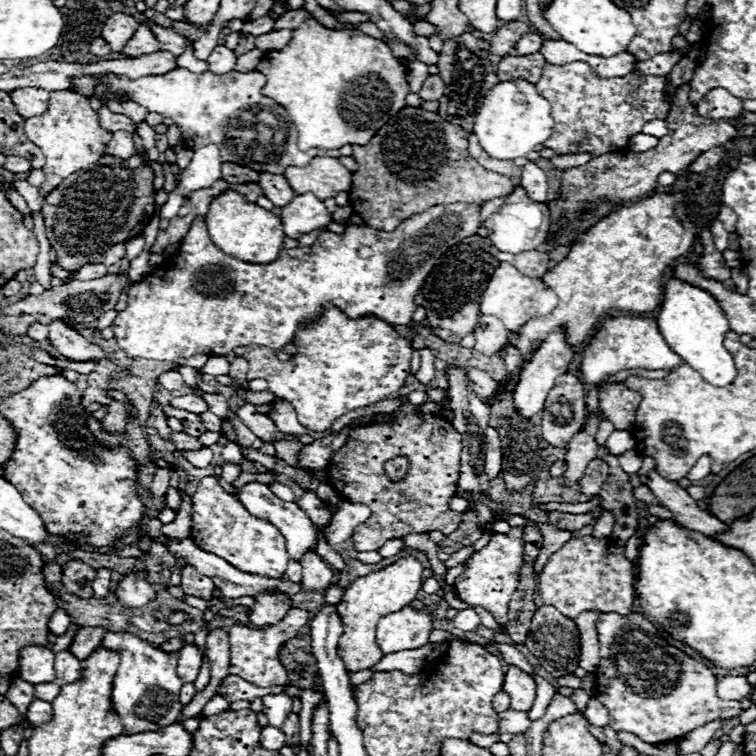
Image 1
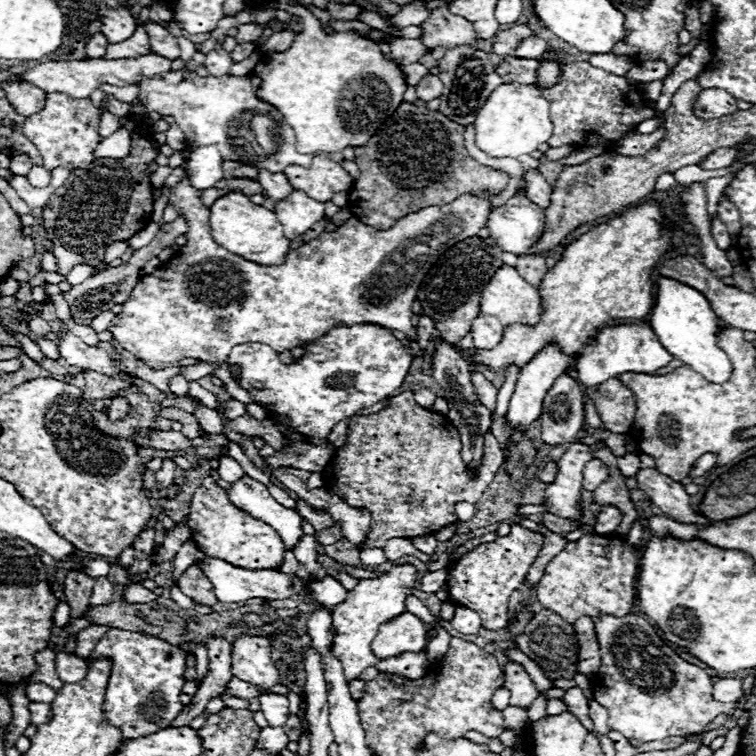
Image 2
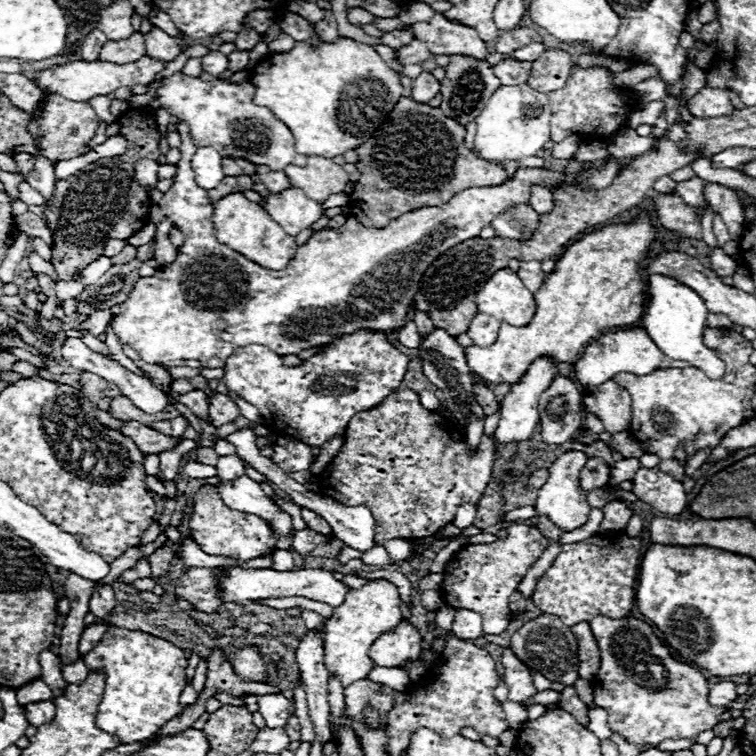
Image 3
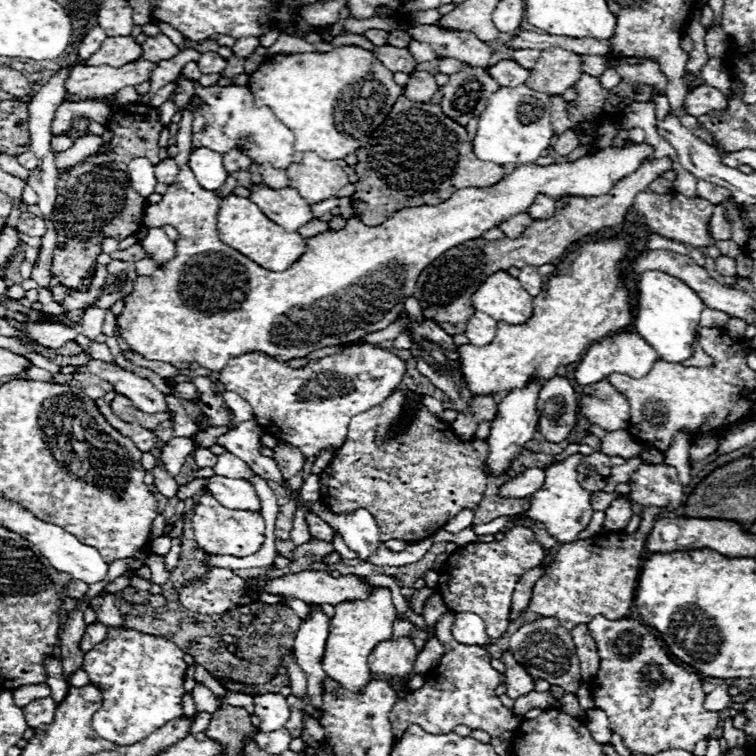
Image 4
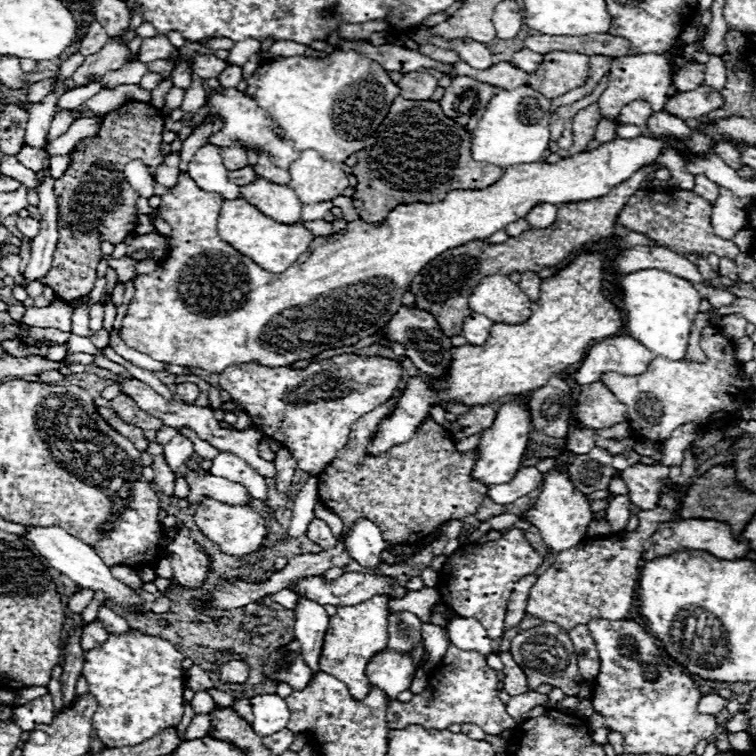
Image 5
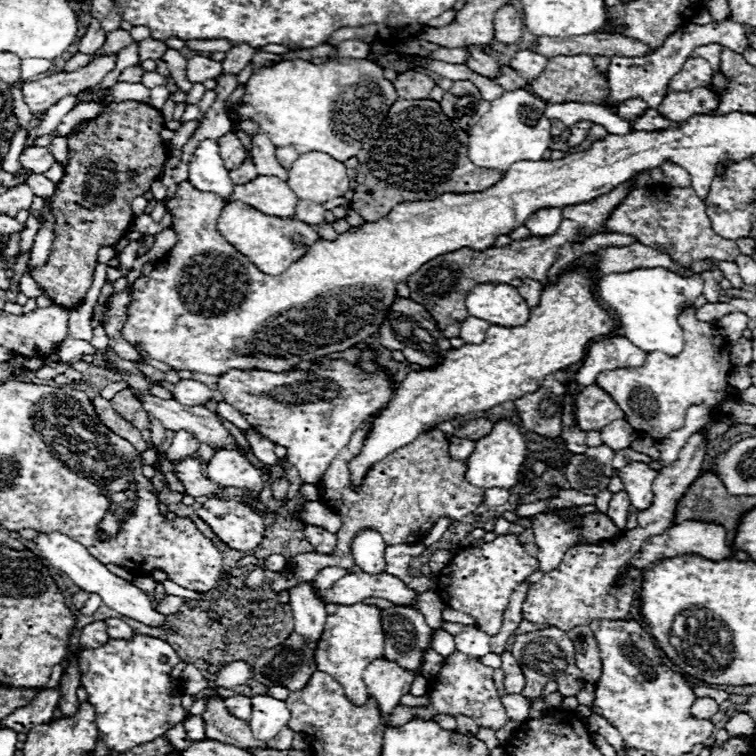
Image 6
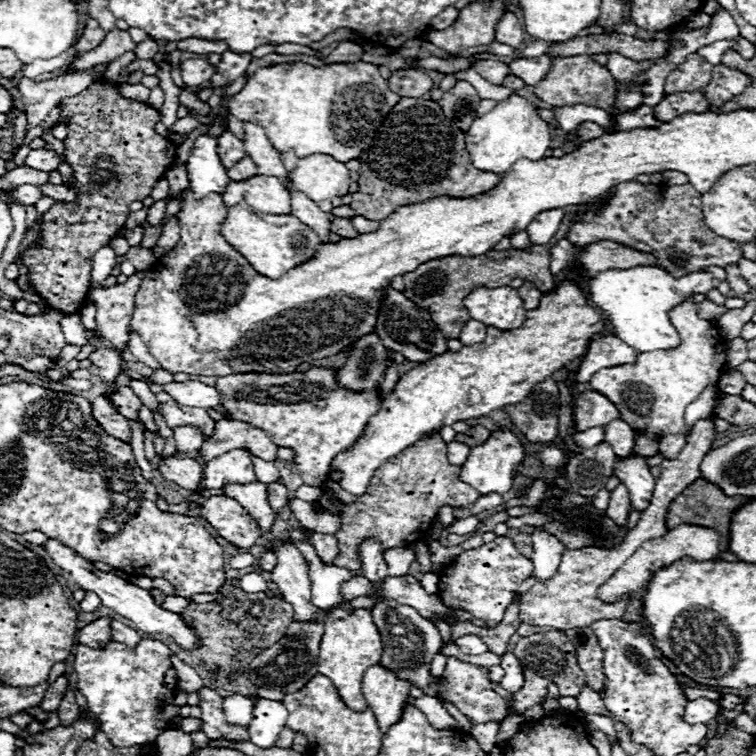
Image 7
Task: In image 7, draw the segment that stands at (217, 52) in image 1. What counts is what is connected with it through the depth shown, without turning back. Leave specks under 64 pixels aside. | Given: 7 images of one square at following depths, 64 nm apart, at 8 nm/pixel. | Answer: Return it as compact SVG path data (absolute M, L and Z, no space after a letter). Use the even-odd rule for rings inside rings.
M186 60L186 62L182 62L182 80L190 88L196 88L202 82L210 80L212 74L214 74L214 66L208 64L206 60Z

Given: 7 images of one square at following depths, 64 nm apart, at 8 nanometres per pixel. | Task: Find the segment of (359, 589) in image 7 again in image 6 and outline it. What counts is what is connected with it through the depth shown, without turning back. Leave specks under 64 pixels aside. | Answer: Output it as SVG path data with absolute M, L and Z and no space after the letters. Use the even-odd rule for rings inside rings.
M364 572L346 574L330 592L326 592L326 602L344 606L358 604L364 598L384 598L400 606L412 606L418 600L418 592L408 588L396 576L366 576Z

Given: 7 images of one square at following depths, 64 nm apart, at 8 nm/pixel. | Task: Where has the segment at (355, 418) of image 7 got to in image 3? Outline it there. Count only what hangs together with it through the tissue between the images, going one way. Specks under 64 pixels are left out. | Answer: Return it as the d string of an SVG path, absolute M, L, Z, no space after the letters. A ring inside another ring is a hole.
M356 332L354 336L340 336L334 344L324 346L324 350L308 360L302 366L282 366L278 354L272 354L268 348L258 344L238 348L234 356L224 366L224 384L228 390L240 394L246 402L260 410L264 424L278 436L288 436L298 442L308 444L310 448L322 446L324 442L332 440L346 432L348 420L362 412L370 410L372 406L380 404L388 394L396 392L400 386L410 358L400 354L396 346L392 346L382 332Z

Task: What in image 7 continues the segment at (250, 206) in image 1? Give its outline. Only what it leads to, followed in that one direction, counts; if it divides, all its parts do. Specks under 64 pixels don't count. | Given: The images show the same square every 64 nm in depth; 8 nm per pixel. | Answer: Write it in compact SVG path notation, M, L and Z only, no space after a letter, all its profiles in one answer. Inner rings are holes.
M246 202L228 208L228 216L222 224L222 236L230 246L234 246L236 252L240 252L252 264L252 268L258 274L272 280L280 278L288 270L314 258L316 248L320 244L318 234L310 226L302 224L300 220L294 220L294 216L290 214L274 216L274 214L258 212L250 208Z

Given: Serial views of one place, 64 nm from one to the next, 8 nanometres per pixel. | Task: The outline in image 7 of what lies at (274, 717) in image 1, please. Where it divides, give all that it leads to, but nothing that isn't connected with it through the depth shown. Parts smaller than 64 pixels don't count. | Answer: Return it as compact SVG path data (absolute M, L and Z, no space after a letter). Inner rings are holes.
M260 698L254 704L252 722L248 726L250 742L256 744L258 748L274 748L276 736L286 726L286 718L288 718L288 712L282 702Z

